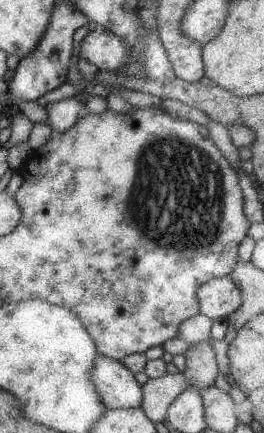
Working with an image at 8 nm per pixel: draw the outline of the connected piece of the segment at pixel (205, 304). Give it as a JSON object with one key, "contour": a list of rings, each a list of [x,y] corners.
{"contour":[[[230,276],[212,279],[201,287],[197,296],[200,303],[199,314],[212,320],[227,319],[243,305],[241,288]]]}

